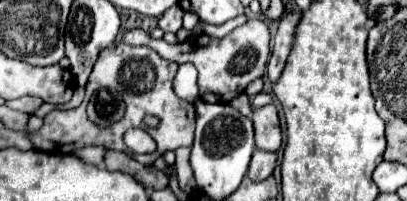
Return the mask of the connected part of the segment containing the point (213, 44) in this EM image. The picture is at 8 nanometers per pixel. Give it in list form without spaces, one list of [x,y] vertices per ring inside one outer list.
[[[247,20],[243,26],[235,28],[225,38],[213,38],[207,34],[193,34],[185,42],[167,44],[165,40],[151,40],[143,30],[129,30],[123,34],[123,42],[135,46],[149,46],[161,58],[183,64],[191,62],[199,70],[199,94],[205,102],[231,102],[239,96],[249,82],[261,78],[269,60],[269,28],[263,20]]]

